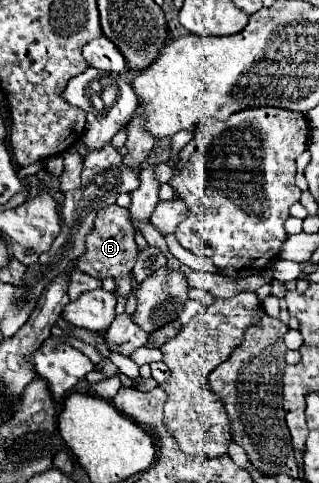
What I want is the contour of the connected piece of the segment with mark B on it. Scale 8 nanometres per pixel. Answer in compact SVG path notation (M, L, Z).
M112 204L98 212L94 232L88 234L88 250L86 250L84 258L80 258L80 262L76 262L76 268L98 280L114 278L116 288L112 290L112 294L116 298L120 298L120 296L128 298L130 290L132 290L130 272L132 272L132 262L136 262L136 254L138 254L138 246L134 242L134 226L130 222L130 214L126 208Z

